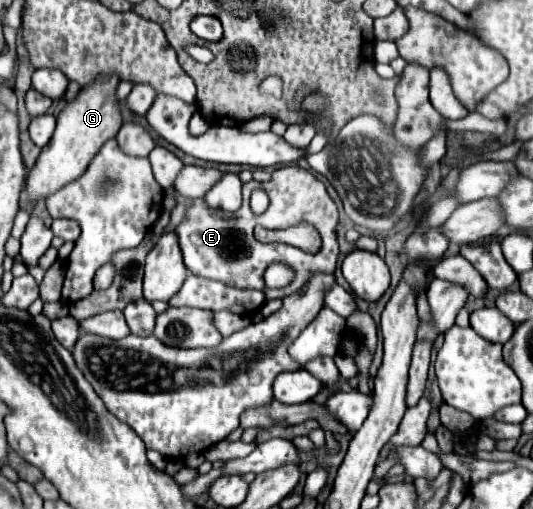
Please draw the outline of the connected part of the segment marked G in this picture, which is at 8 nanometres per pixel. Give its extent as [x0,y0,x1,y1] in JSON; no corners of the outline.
[26,79,122,207]

